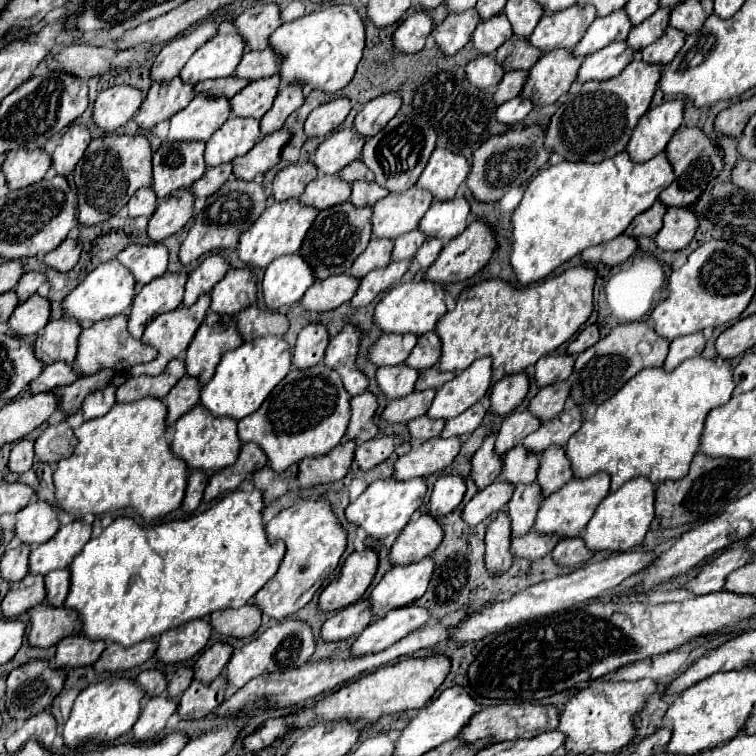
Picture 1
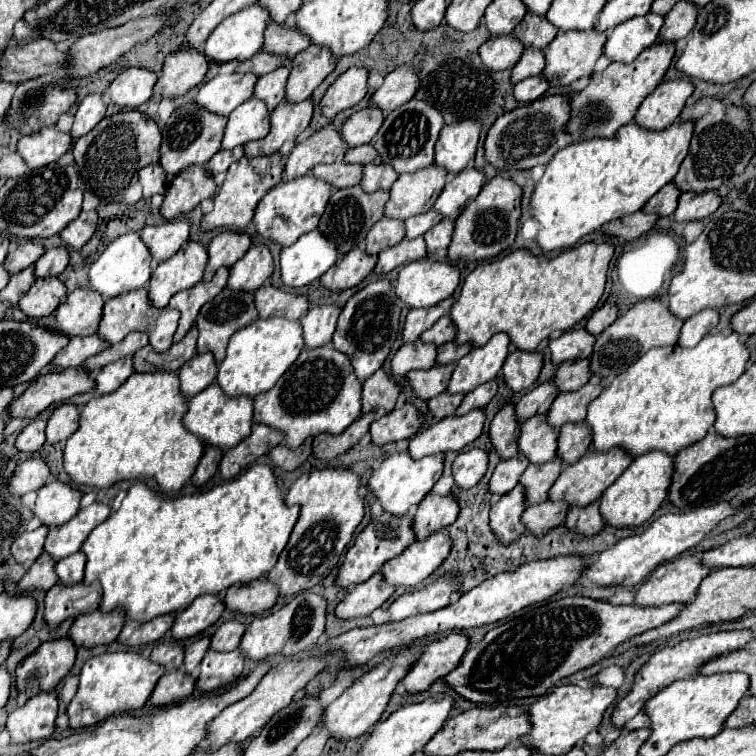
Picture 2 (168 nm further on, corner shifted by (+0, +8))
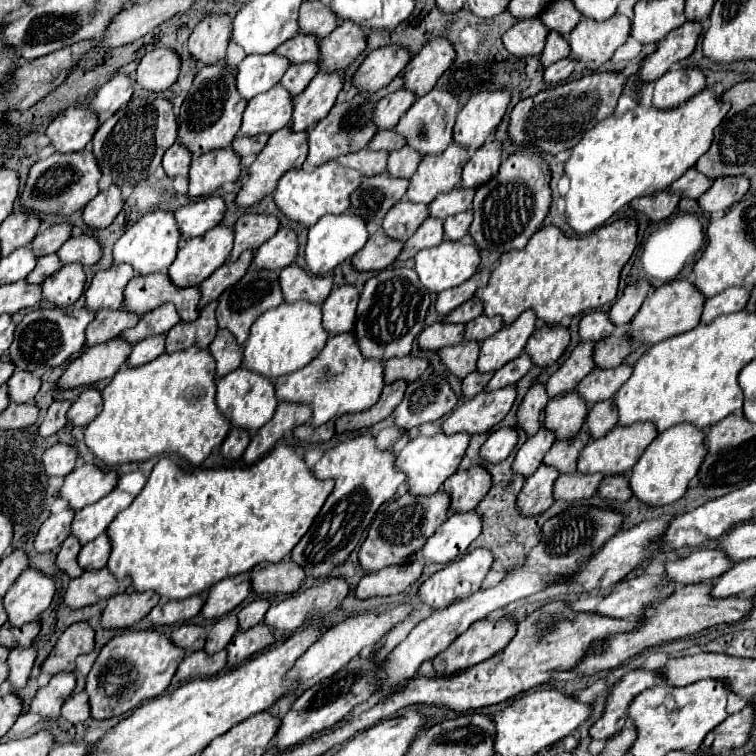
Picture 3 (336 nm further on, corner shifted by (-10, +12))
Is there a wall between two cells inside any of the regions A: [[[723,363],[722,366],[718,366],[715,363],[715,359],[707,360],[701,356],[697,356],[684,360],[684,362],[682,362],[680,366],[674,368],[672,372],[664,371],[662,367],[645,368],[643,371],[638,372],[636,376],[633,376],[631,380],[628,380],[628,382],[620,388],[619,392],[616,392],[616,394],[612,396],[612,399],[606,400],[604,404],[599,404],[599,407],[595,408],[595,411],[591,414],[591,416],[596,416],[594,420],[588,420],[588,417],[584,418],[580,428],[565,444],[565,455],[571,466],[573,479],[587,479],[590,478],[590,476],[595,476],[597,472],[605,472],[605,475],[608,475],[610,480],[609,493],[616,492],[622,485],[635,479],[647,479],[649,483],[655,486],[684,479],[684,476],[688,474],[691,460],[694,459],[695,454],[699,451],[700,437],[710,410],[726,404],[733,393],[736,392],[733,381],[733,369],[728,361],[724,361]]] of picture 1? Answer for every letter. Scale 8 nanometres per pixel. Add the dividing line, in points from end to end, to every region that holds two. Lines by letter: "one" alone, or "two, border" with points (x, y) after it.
A: one

